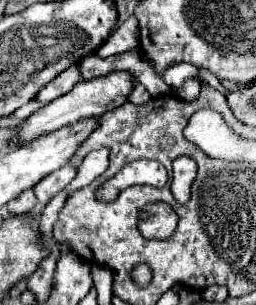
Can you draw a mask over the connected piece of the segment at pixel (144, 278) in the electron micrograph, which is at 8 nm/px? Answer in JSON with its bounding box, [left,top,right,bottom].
[130,264,150,288]

